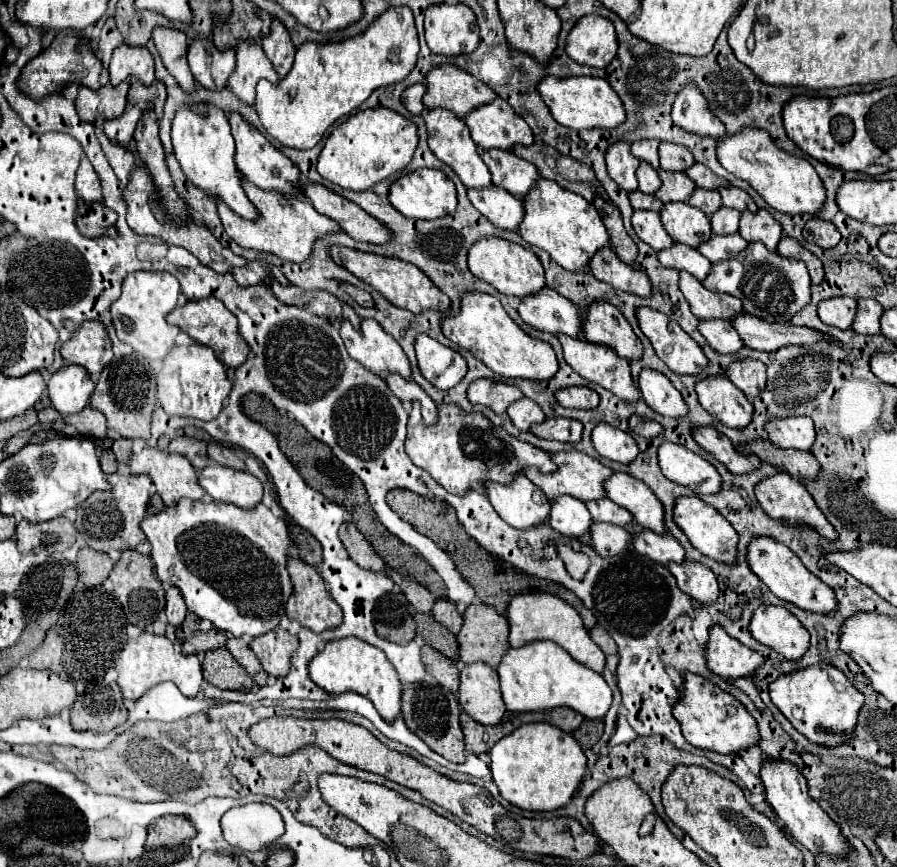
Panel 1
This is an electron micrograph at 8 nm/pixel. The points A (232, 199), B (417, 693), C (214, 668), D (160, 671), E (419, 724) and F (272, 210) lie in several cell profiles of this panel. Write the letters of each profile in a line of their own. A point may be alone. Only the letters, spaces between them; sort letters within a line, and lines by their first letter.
A
B E
C
D
F

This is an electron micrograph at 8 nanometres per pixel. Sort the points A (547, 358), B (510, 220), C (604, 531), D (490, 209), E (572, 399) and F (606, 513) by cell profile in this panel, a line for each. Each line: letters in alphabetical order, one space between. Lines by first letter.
A
B D
C
E
F

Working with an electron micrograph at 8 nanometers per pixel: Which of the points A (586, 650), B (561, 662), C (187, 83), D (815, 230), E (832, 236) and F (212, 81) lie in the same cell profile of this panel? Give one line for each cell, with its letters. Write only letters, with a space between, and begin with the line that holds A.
A
B
C
D E
F

